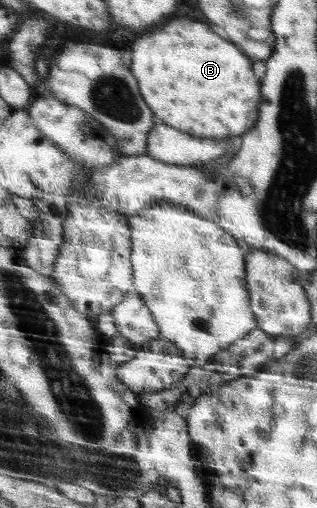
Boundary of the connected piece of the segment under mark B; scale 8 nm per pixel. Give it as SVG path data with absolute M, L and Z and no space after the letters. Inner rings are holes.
M181 18L181 20L169 20L167 22L169 24L163 24L163 28L155 30L155 32L151 32L153 29L148 29L147 36L138 38L136 41L137 44L135 44L135 48L132 48L133 51L131 52L131 56L133 57L131 64L133 74L135 74L135 77L140 82L141 91L142 93L145 92L145 101L153 108L153 112L157 112L157 116L161 116L167 124L173 124L175 128L181 128L183 132L199 138L217 138L219 140L229 138L229 136L239 136L241 138L252 132L260 121L261 105L264 97L262 83L259 82L259 78L255 74L251 57L245 54L240 45L235 44L233 41L227 41L211 30L210 26L203 24L205 22L203 20L199 22L199 20L191 20L191 18Z

